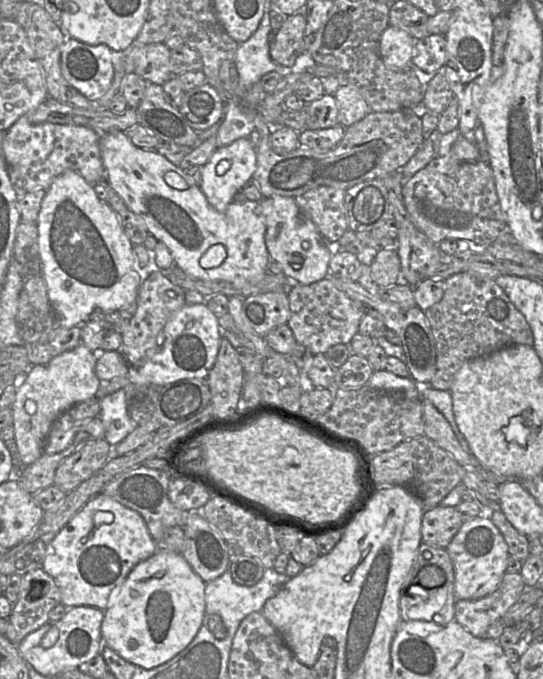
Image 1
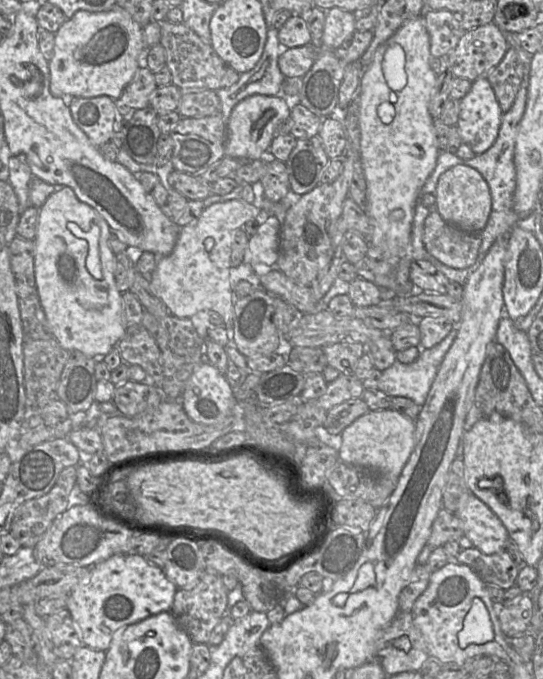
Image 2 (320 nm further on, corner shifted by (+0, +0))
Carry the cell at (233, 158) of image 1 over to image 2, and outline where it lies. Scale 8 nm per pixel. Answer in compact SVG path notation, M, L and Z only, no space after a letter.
M243 200L217 202L205 208L197 220L180 228L173 250L157 264L151 280L152 292L162 300L171 314L178 318L191 319L201 311L215 311L222 316L226 328L233 327L235 304L230 281L232 244L236 232L248 221L256 219L259 212L254 204Z

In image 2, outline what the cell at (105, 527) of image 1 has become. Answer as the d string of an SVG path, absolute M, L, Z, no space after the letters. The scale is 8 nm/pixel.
M115 554L86 568L89 571L68 594L66 604L82 645L106 652L117 631L161 612L171 612L178 588L146 557Z

